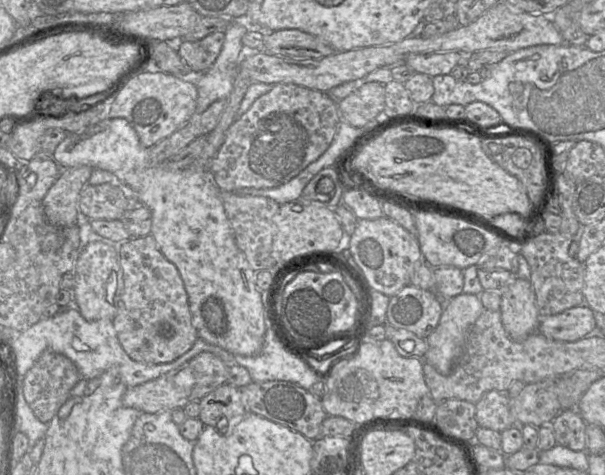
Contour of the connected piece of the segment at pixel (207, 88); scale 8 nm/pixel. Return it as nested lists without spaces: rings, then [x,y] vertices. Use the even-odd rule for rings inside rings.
[[[231,22],[225,31],[222,49],[205,72],[195,72],[186,65],[180,79],[196,86],[198,97],[195,114],[201,115],[213,102],[227,99],[232,91],[238,65],[245,55],[242,37],[248,31],[241,25]]]

